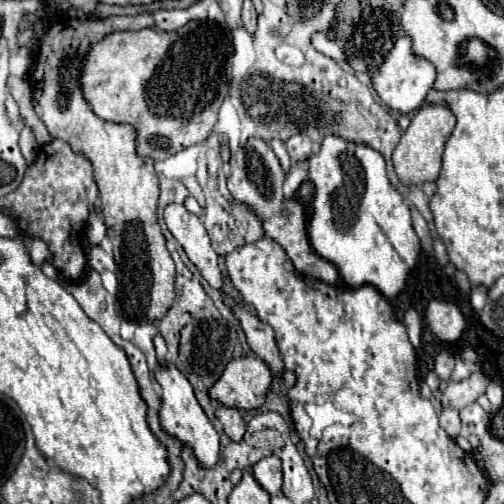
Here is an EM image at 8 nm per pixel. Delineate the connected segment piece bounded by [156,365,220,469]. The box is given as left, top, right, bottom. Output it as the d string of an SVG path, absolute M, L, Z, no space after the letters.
M170 365L158 369L156 381L162 389L162 397L160 397L162 399L162 407L160 407L162 431L166 435L170 435L172 439L180 441L182 445L192 447L194 457L202 469L212 469L220 459L220 435L216 433L214 425L208 421L206 413L202 411L200 403L196 401L192 385L188 383L188 379L178 369L174 369Z

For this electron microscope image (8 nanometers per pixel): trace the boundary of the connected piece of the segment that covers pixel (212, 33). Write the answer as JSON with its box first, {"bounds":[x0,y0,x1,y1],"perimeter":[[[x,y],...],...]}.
{"bounds":[80,21,232,161],"perimeter":[[[190,21],[178,31],[162,33],[156,29],[116,31],[92,43],[80,65],[80,91],[92,111],[112,123],[126,123],[136,129],[136,153],[164,161],[178,151],[206,141],[218,121],[218,109],[228,93],[232,77],[232,43],[226,25],[210,21]]]}

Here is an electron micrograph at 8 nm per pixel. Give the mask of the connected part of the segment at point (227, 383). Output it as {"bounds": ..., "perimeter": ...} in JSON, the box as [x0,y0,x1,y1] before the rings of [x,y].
{"bounds":[208,355,272,411],"perimeter":[[[246,355],[226,365],[222,377],[210,387],[208,395],[224,407],[256,411],[264,403],[270,381],[272,375],[264,361],[256,355]]]}

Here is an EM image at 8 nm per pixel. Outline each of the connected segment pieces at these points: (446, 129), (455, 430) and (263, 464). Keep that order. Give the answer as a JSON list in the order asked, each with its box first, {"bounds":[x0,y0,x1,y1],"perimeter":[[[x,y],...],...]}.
[{"bounds":[394,105,456,183],"perimeter":[[[426,105],[422,109],[418,109],[418,113],[412,117],[412,123],[408,127],[408,131],[402,135],[396,151],[394,151],[394,169],[398,173],[398,177],[404,183],[424,183],[424,181],[434,181],[440,173],[440,155],[442,149],[450,137],[450,133],[454,131],[454,123],[456,117],[454,113],[444,107],[444,105]]]},{"bounds":[440,409,460,437],"perimeter":[[[444,409],[440,413],[440,427],[450,435],[456,437],[460,433],[460,417],[456,409]]]},{"bounds":[252,455,282,495],"perimeter":[[[276,455],[260,459],[256,465],[252,465],[252,475],[260,483],[264,491],[270,495],[276,495],[282,489],[282,463]]]}]

